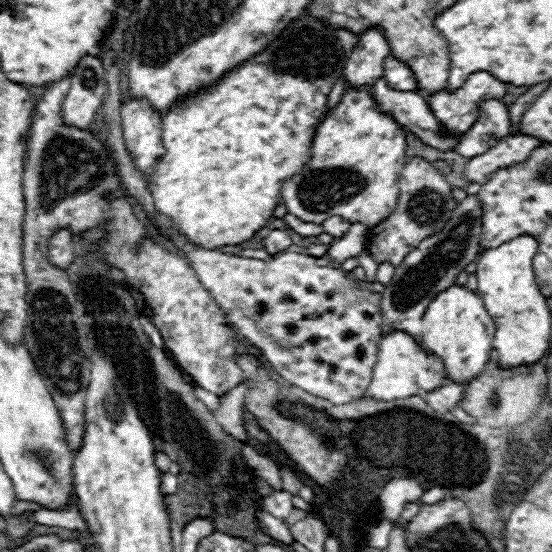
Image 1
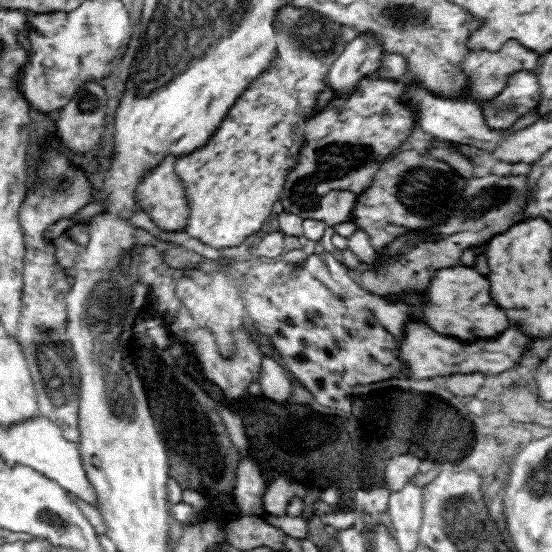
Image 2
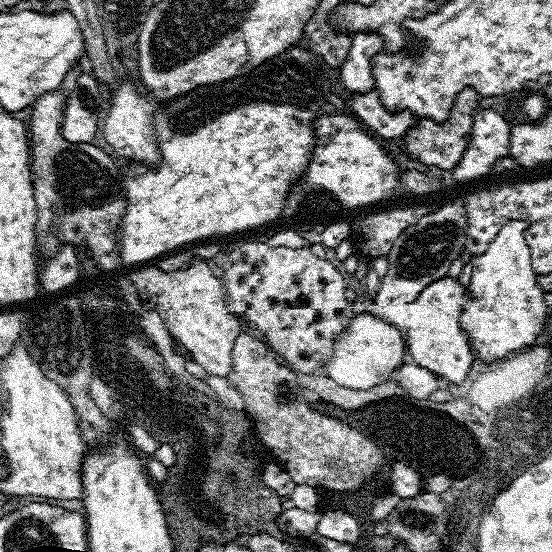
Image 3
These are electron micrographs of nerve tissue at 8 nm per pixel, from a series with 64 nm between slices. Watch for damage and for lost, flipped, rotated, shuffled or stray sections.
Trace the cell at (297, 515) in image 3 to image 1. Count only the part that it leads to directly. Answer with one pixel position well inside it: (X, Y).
(272, 527)

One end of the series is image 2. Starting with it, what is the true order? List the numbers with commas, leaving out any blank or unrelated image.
2, 1, 3

